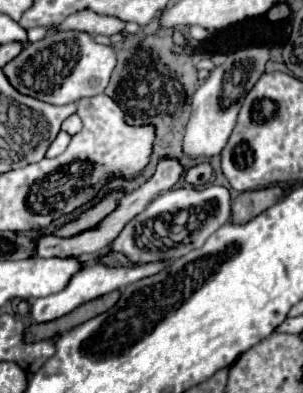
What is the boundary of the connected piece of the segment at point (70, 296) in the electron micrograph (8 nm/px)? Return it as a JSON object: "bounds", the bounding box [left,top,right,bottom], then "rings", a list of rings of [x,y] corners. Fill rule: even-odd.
{"bounds":[31,260,171,324],"rings":[[[157,260],[157,262],[145,264],[141,268],[129,268],[129,272],[109,272],[109,268],[101,268],[101,266],[93,264],[93,268],[85,268],[85,272],[77,272],[77,276],[73,276],[73,280],[69,282],[69,288],[65,288],[63,292],[51,294],[51,296],[45,296],[45,298],[37,298],[31,306],[31,318],[33,318],[33,322],[39,322],[39,324],[57,320],[57,318],[73,312],[75,308],[79,308],[81,304],[85,304],[89,300],[95,300],[103,294],[109,294],[113,290],[119,290],[119,288],[131,284],[131,282],[137,282],[141,278],[147,278],[147,276],[153,276],[157,272],[161,272],[169,264],[171,264],[171,260]]]}

